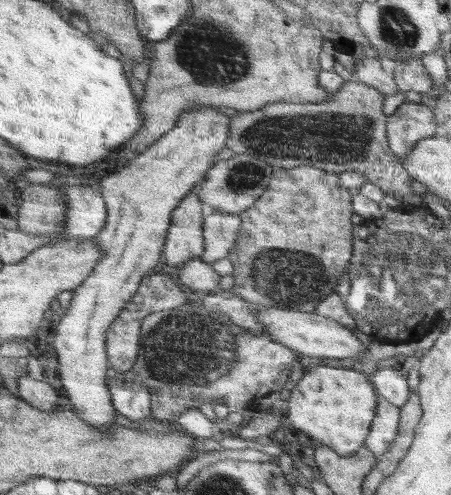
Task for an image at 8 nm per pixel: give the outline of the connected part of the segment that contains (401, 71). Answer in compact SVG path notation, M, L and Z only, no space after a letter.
M419 59L396 60L393 75L400 92L416 91L421 95L429 93L435 86Z

